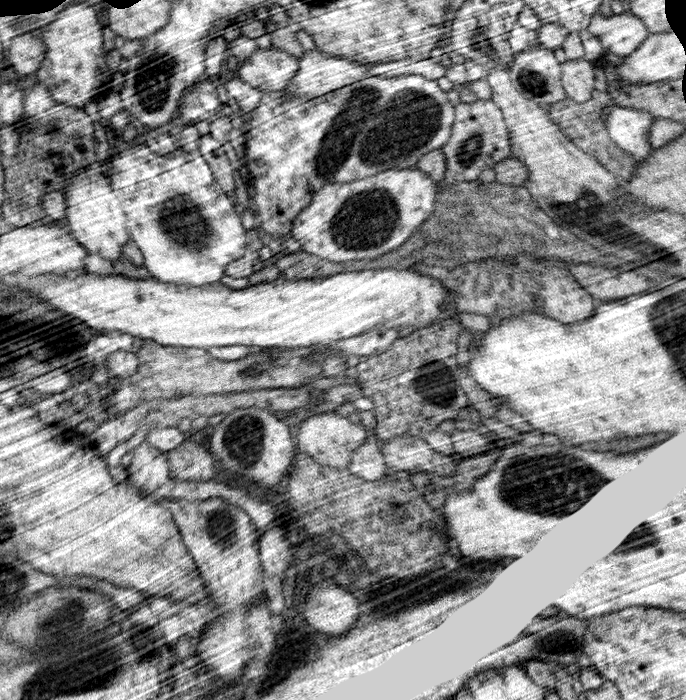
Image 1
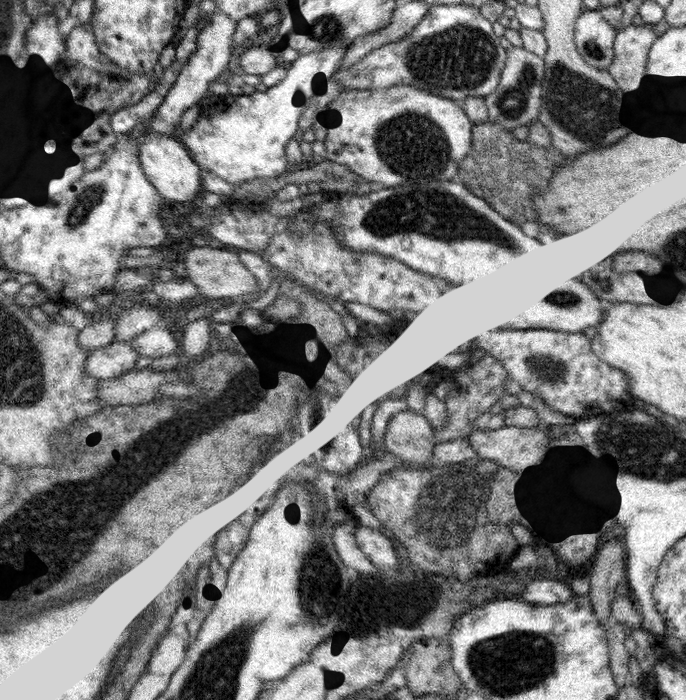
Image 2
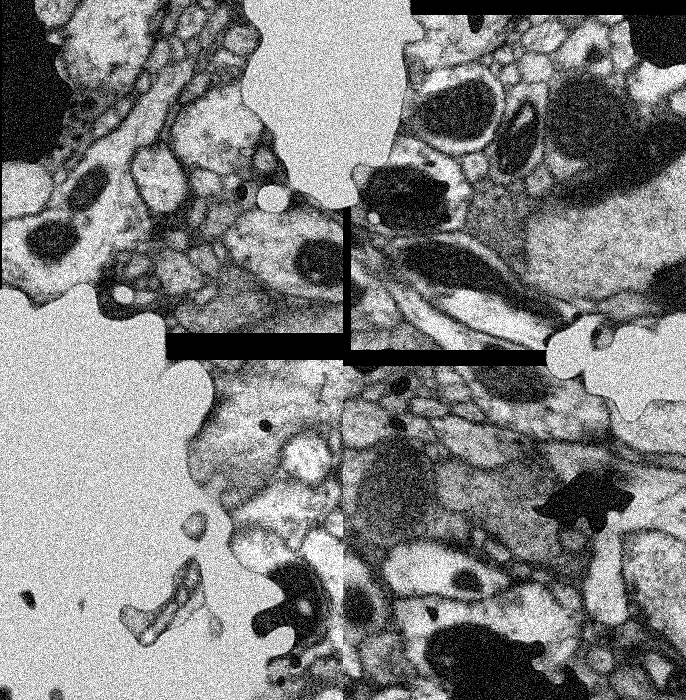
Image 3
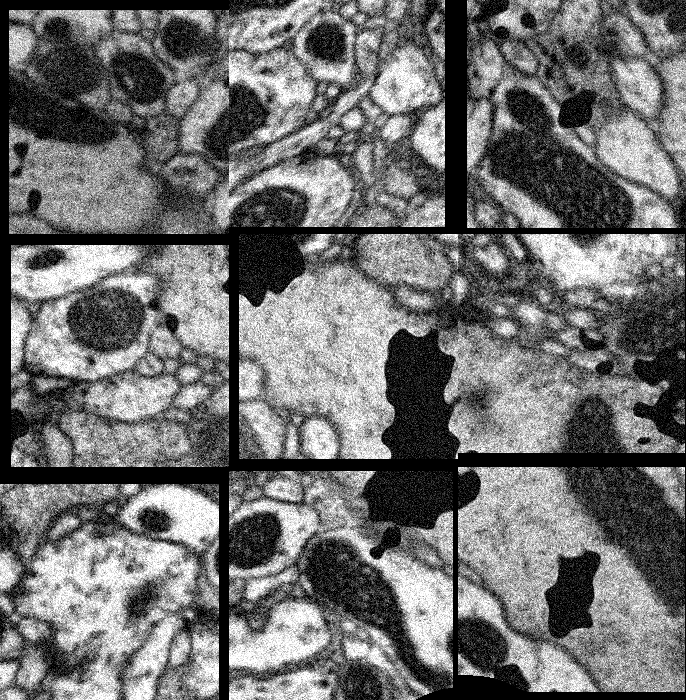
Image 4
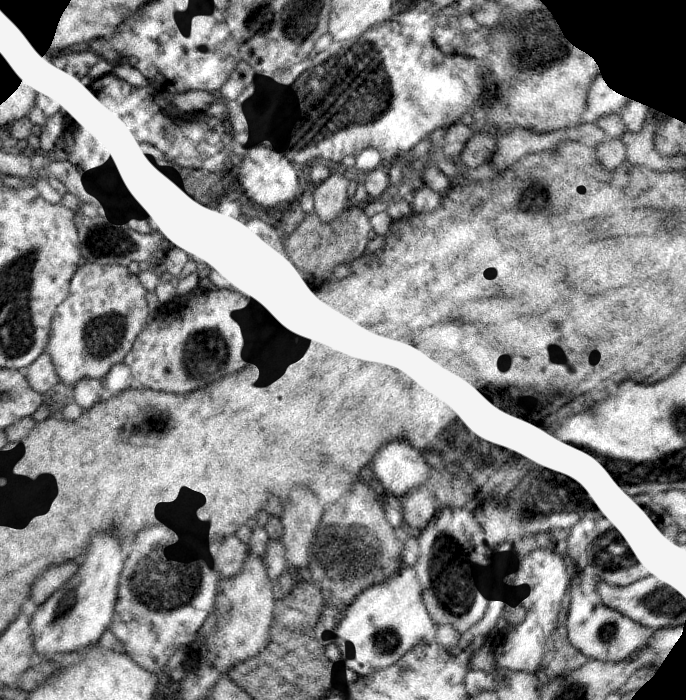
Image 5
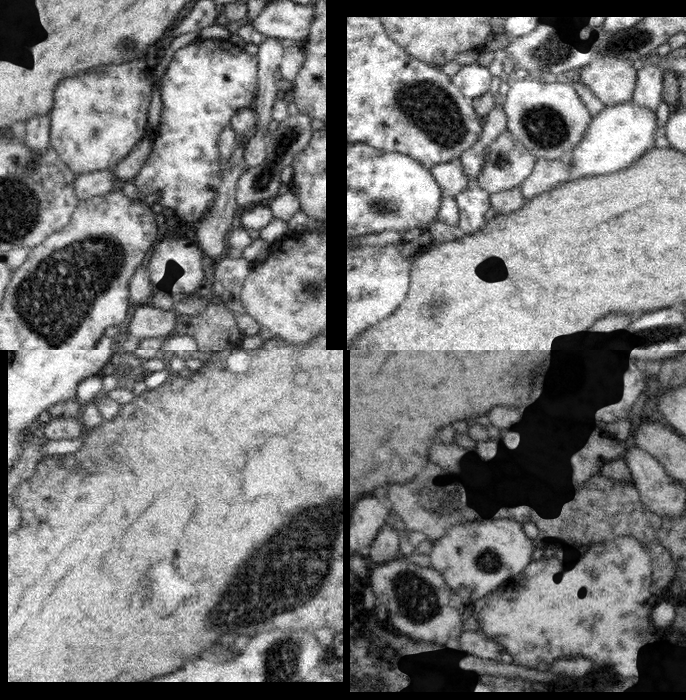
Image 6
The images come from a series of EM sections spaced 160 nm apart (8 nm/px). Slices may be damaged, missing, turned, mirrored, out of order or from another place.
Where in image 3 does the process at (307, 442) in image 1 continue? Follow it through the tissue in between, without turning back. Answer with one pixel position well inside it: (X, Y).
(362, 424)

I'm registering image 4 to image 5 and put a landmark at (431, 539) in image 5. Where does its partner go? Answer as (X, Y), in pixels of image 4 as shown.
(269, 509)

